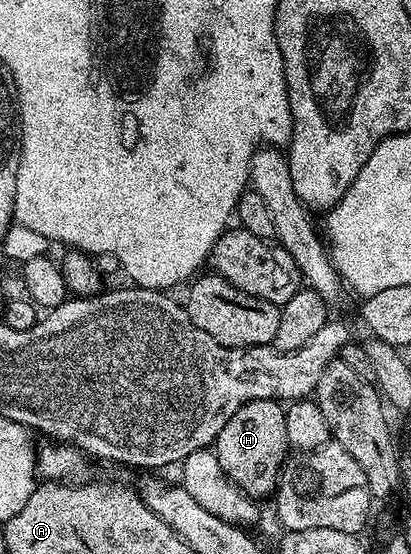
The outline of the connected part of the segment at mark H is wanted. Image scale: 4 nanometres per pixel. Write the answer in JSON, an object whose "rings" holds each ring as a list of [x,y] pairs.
{"rings":[[[276,399],[253,400],[237,408],[216,436],[213,449],[221,468],[250,498],[270,499],[279,485],[279,472],[289,457],[287,433],[285,432],[286,409]]]}

